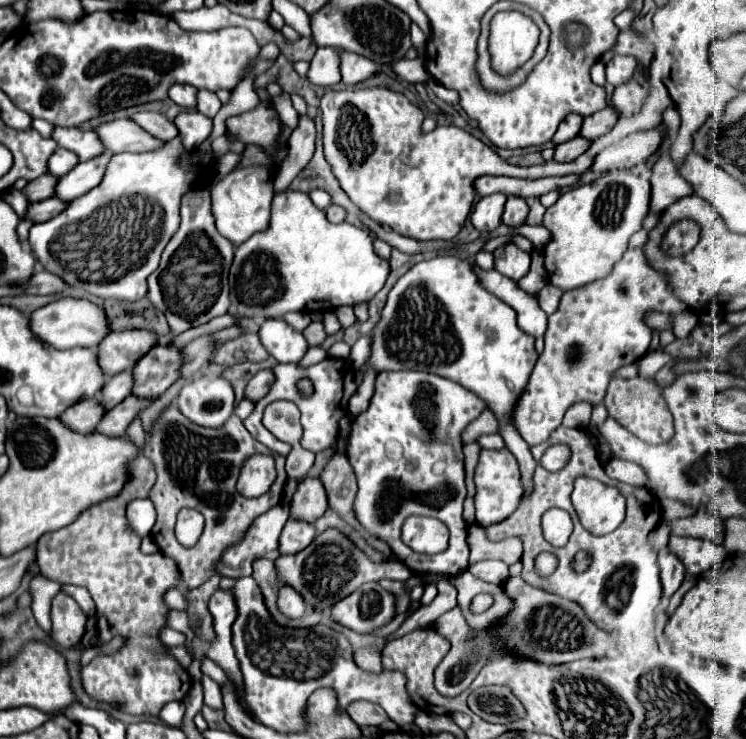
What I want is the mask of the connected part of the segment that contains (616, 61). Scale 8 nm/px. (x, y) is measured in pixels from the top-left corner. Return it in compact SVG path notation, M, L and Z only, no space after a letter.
M615 56L607 62L607 82L613 86L621 86L635 74L637 60L633 56Z

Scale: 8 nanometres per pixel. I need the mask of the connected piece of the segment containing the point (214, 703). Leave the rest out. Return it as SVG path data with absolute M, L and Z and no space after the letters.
M203 676L203 690L205 690L205 704L213 710L223 710L223 696L217 682L213 682L209 676Z

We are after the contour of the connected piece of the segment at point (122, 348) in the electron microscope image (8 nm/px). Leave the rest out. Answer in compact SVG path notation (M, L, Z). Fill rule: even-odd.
M123 330L107 334L97 348L97 362L105 376L131 370L133 364L145 356L157 342L157 336L149 330Z

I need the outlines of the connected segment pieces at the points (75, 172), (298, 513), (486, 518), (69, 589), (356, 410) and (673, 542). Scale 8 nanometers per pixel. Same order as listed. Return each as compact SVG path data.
M109 154L97 156L87 162L79 162L71 172L67 172L57 180L55 198L69 204L77 196L83 196L85 192L89 192L89 188L95 188L101 182L107 162L109 162Z
M303 478L289 504L289 518L313 524L327 510L325 488L317 478Z
M481 450L479 462L475 468L475 508L477 508L477 522L479 526L489 526L493 522L501 522L511 512L515 512L519 504L519 496L523 494L521 488L521 474L515 456L507 450Z
M65 584L65 586L61 586L61 592L63 594L69 594L81 606L81 610L85 614L89 614L89 616L95 614L95 604L93 604L93 600L87 589L78 586L67 586Z
M369 368L365 372L365 380L363 380L363 386L359 388L359 392L355 392L349 400L349 412L351 416L357 416L361 414L367 406L369 406L369 400L373 396L373 386L375 386L375 378L377 378L377 370L375 368Z
M673 534L669 536L669 550L683 562L685 570L695 576L717 566L727 554L723 546L717 546L709 540L681 538L681 536L673 536Z

